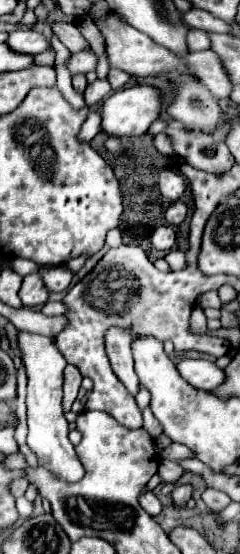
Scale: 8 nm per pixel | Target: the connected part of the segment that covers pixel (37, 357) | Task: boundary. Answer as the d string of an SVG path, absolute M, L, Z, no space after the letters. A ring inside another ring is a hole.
M19 330L19 350L27 374L27 426L29 426L27 444L37 454L39 466L47 468L49 472L55 472L61 480L77 482L83 478L83 466L75 458L73 444L67 438L69 428L61 408L61 398L63 398L61 386L67 360L59 352L59 348L55 348L55 338L35 336L23 330Z

